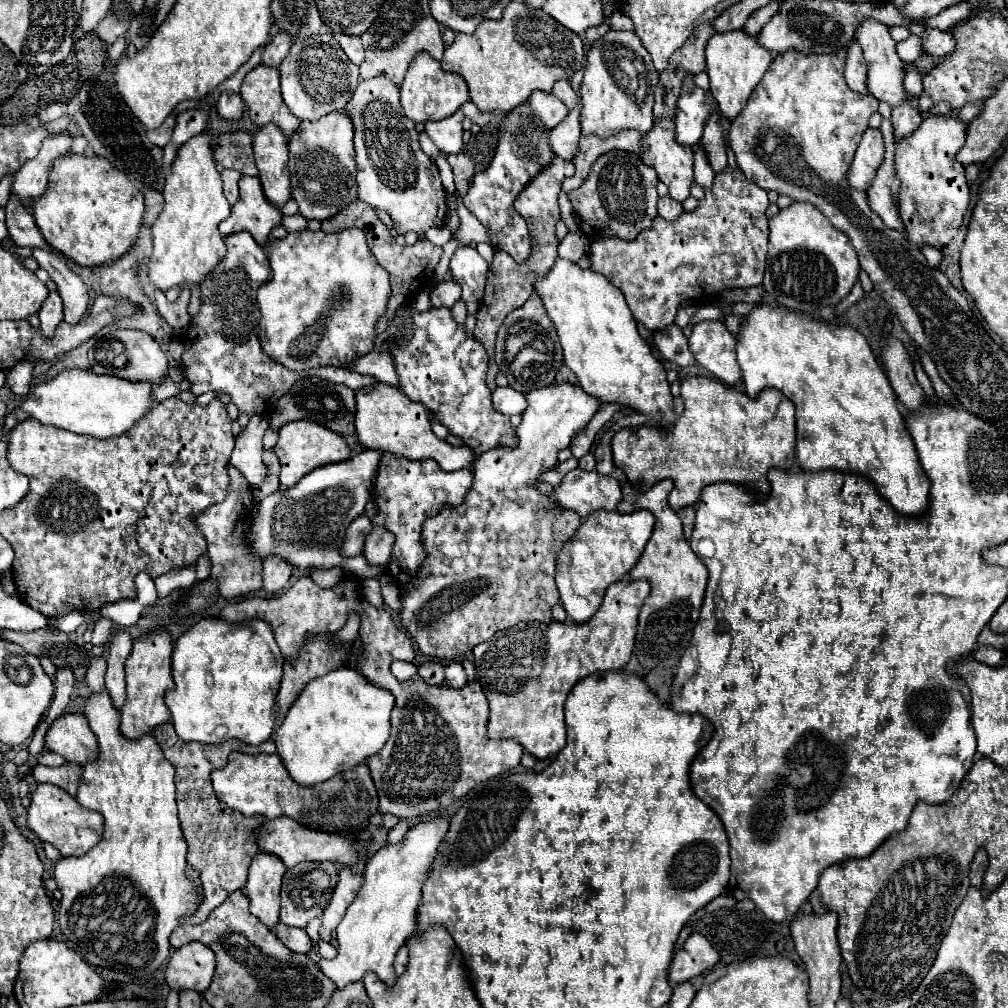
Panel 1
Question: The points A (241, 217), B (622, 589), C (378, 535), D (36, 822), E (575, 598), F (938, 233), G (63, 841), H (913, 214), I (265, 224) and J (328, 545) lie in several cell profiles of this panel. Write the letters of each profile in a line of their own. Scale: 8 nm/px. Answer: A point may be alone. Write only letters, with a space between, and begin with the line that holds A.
A I
B
C
D G
E
F H
J

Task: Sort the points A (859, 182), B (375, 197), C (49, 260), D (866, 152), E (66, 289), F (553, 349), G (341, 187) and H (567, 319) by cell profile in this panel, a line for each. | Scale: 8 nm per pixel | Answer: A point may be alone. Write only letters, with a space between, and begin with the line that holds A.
A D
B
C E
F
G
H

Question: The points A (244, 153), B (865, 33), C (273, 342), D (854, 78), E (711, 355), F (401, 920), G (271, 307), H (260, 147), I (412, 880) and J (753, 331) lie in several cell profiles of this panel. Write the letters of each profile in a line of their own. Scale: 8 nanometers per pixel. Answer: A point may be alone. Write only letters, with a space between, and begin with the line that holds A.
A
B
C G
D
E
F I
H
J

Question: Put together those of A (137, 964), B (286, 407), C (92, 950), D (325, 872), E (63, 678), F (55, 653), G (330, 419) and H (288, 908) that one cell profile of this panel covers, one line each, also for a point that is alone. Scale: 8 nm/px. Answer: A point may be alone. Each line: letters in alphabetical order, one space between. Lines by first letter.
A C
B G
D H
E
F

